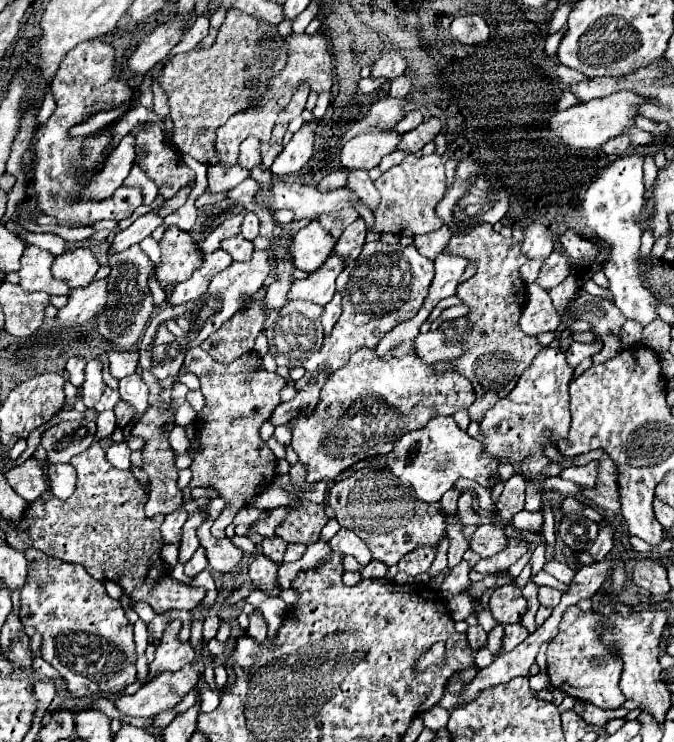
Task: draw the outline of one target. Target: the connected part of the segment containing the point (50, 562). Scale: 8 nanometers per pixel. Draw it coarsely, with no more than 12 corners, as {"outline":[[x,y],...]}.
{"outline":[[25,550],[21,622],[71,698],[137,680],[133,624],[81,564]]}

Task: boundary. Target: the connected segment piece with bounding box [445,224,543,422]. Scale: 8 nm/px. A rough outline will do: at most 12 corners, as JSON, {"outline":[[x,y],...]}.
{"outline":[[491,224],[445,252],[477,262],[457,288],[471,306],[469,350],[451,360],[485,412],[543,348],[519,328],[527,262]]}

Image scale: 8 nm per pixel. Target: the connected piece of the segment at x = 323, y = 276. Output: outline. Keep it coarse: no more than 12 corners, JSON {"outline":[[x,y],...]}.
{"outline":[[331,256],[307,280],[295,280],[289,300],[325,306],[335,294],[335,278],[345,268]]}

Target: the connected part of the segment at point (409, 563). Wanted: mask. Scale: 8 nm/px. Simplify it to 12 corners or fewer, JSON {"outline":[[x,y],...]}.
{"outline":[[429,548],[403,556],[397,566],[409,576],[427,572],[435,560]]}

